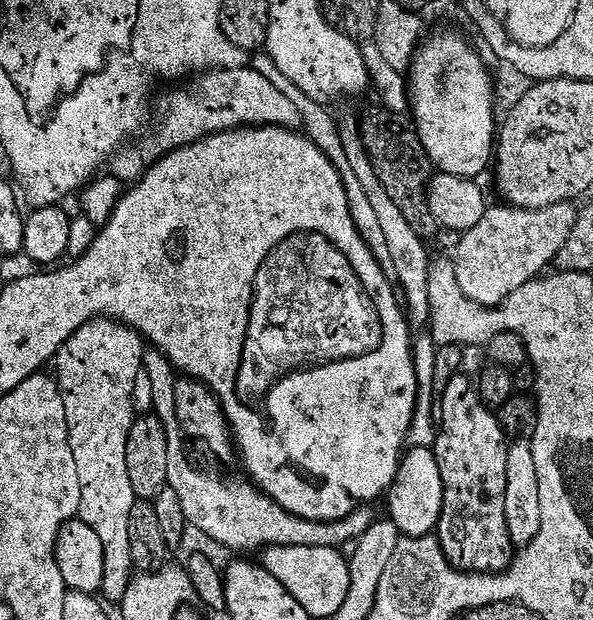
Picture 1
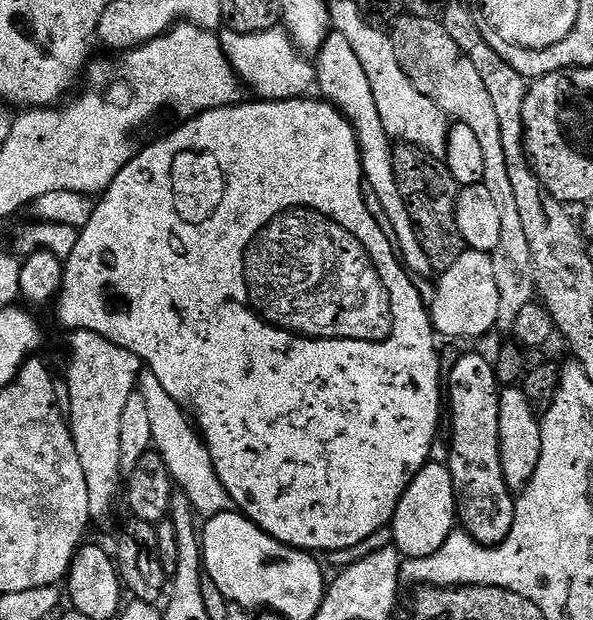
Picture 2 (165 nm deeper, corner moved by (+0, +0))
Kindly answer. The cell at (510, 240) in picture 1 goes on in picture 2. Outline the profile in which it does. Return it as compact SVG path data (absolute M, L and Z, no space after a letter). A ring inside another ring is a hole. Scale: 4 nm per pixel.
M466 250L454 266L439 273L436 293L430 296L432 327L441 337L457 336L460 340L472 340L484 336L496 328L498 318L498 290L494 280L494 266L487 252Z

